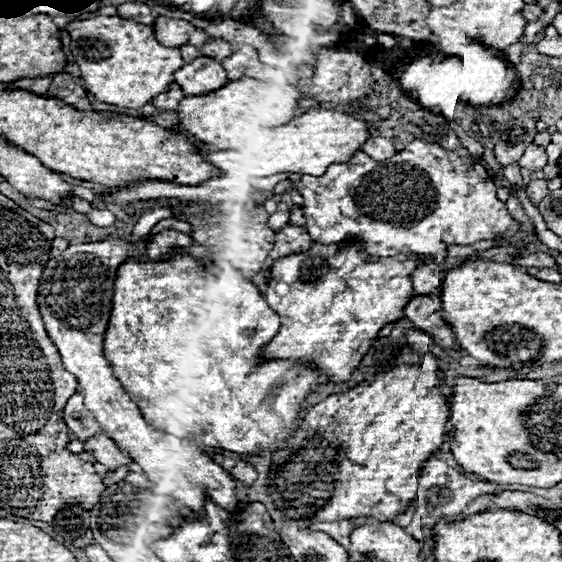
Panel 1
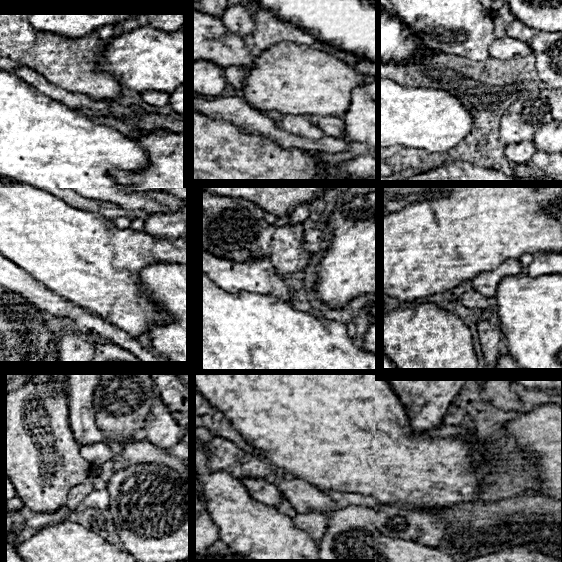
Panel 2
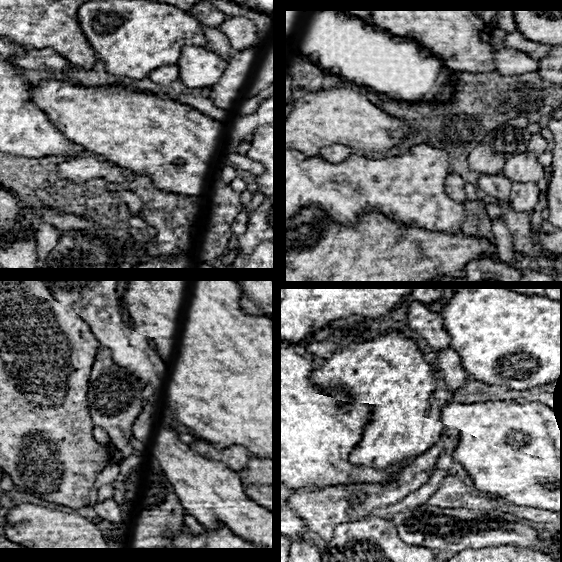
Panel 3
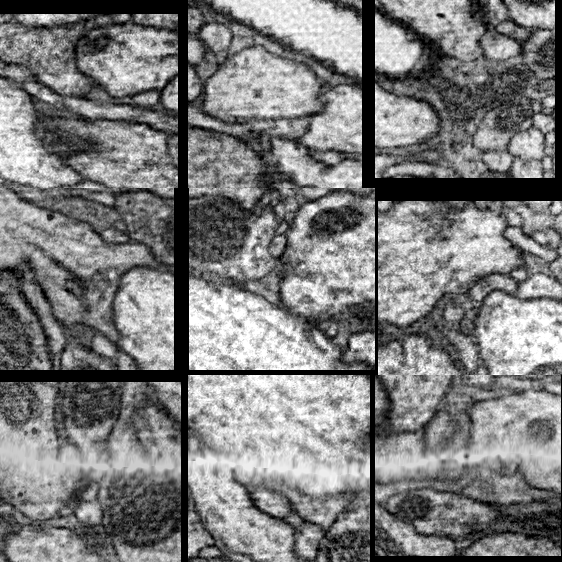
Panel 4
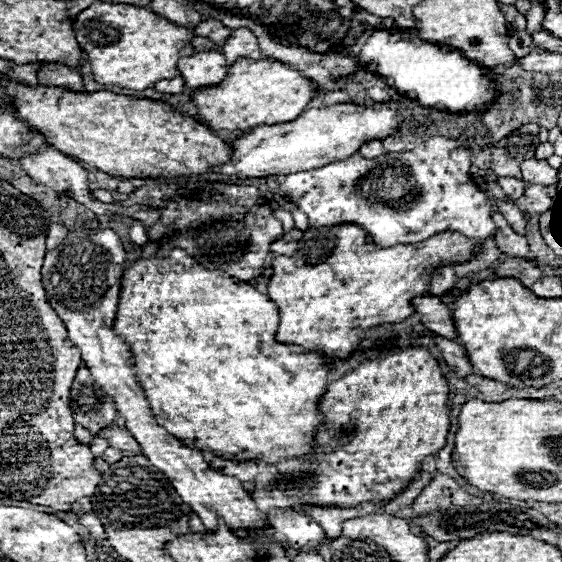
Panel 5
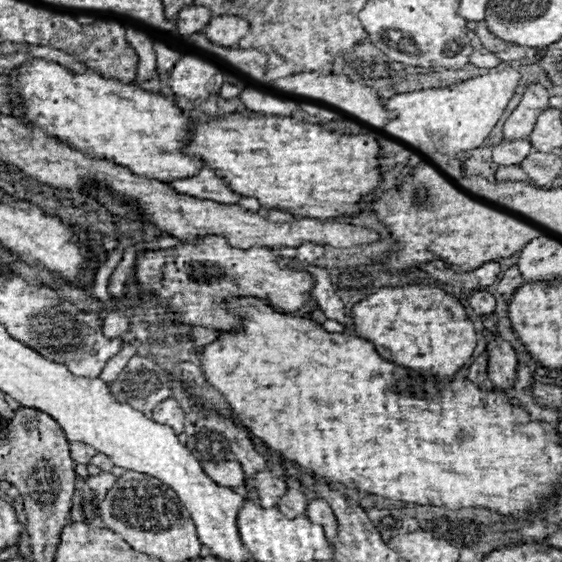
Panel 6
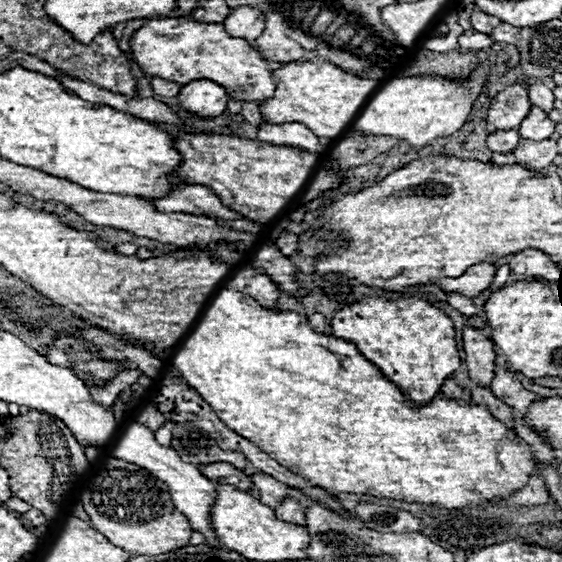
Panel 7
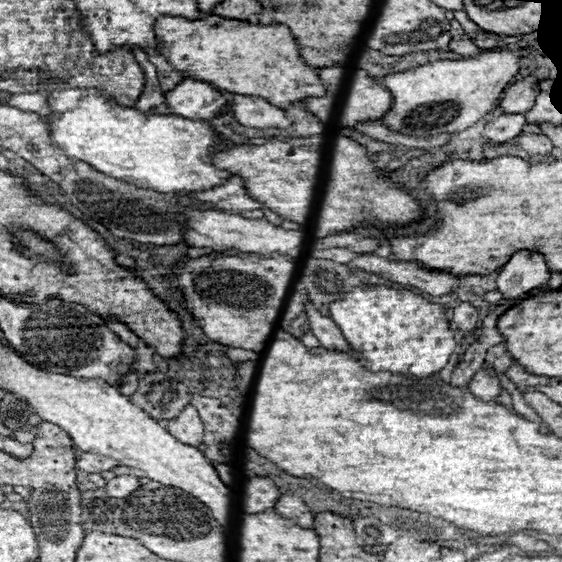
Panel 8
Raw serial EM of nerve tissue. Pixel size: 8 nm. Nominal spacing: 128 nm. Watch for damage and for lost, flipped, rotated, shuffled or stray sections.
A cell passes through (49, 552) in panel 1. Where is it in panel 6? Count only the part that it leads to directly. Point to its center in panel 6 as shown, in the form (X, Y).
(90, 561)

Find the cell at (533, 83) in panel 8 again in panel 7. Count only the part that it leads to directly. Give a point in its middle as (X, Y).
(510, 106)

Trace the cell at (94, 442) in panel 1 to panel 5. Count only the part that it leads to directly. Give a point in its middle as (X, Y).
(120, 438)

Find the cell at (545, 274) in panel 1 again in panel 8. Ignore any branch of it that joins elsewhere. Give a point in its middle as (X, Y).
(526, 271)

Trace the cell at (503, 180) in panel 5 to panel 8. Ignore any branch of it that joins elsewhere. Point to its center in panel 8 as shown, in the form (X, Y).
(502, 129)

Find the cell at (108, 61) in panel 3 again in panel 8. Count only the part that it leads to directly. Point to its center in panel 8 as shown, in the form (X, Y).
(262, 60)

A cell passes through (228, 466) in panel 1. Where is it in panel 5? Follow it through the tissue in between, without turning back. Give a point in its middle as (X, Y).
(244, 471)

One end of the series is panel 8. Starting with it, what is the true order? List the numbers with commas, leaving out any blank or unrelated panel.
8, 6, 7, 2, 4, 3, 5, 1

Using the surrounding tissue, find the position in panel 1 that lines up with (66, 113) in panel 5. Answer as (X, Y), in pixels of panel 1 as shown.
(64, 130)

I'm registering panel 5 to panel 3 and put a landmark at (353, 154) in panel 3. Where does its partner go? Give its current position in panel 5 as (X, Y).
(380, 155)

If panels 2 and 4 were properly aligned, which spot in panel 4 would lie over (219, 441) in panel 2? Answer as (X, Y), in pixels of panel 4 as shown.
(199, 448)

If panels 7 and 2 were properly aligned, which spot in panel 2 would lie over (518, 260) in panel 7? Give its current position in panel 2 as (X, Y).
(535, 259)

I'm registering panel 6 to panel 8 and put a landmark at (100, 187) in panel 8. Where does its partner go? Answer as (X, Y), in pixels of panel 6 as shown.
(94, 171)

